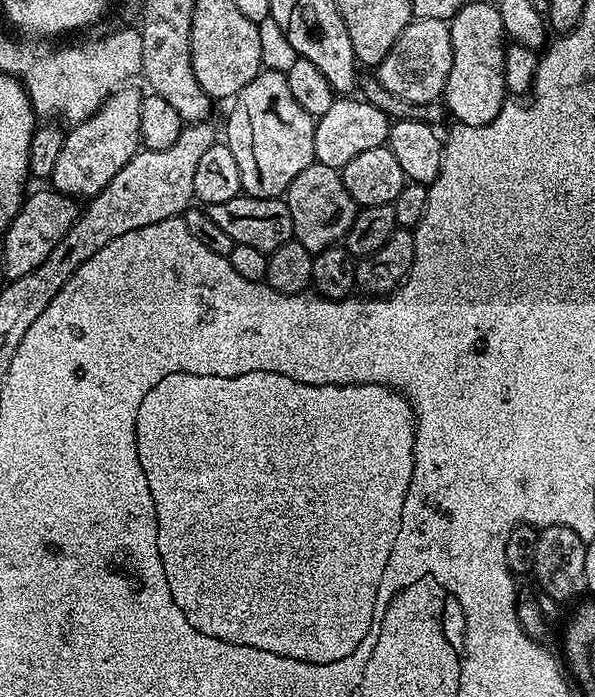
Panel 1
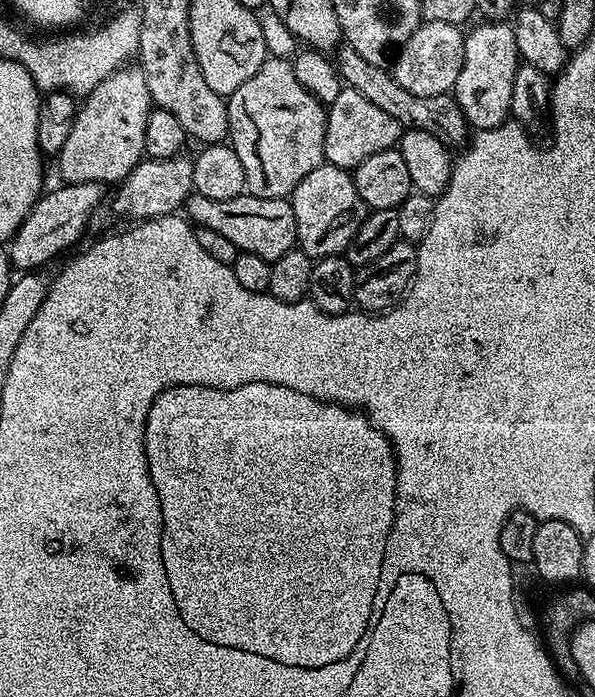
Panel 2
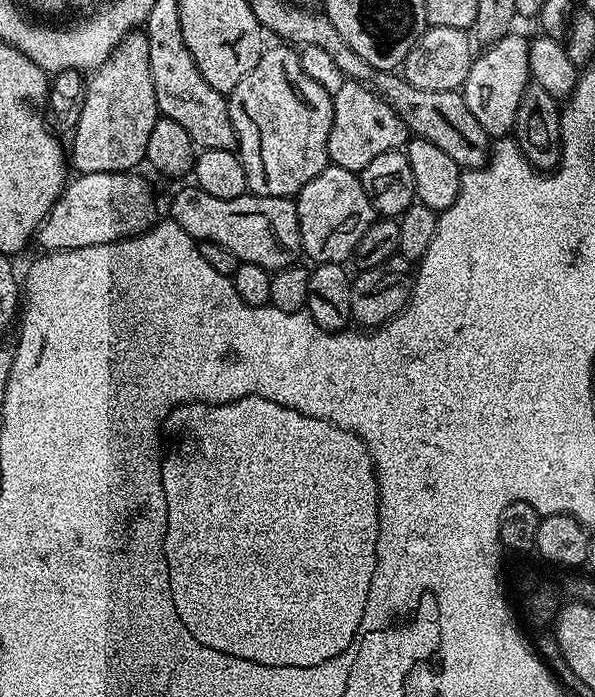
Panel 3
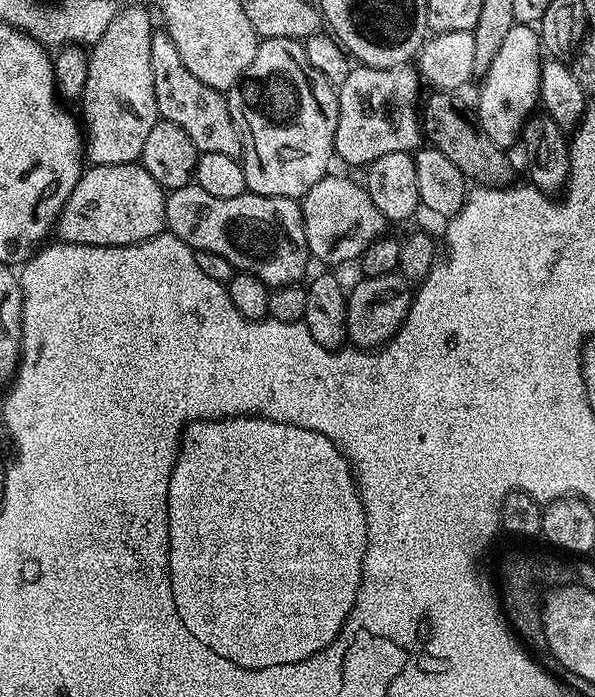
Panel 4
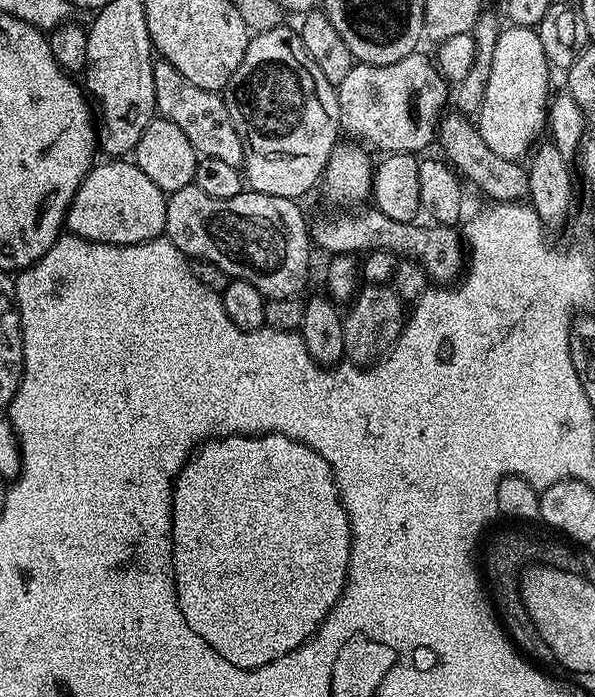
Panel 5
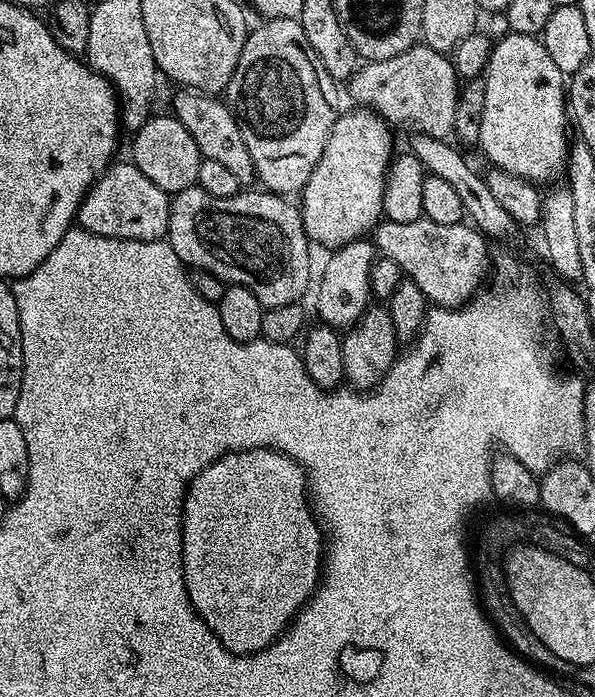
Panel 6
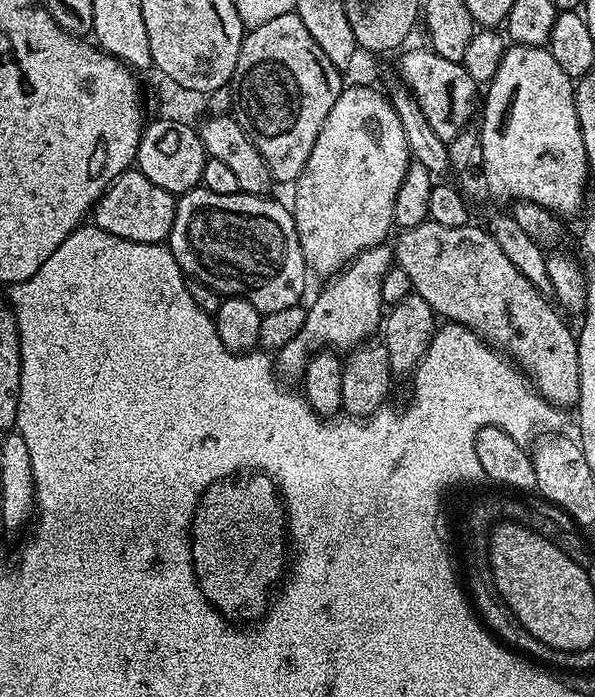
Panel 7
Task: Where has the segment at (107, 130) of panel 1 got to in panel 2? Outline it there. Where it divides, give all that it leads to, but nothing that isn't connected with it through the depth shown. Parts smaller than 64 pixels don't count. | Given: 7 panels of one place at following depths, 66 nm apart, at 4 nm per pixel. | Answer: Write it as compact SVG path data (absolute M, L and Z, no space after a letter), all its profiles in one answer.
M122 66L110 78L98 82L76 109L74 130L62 146L60 180L65 184L119 185L145 159L146 118L154 105L139 66Z

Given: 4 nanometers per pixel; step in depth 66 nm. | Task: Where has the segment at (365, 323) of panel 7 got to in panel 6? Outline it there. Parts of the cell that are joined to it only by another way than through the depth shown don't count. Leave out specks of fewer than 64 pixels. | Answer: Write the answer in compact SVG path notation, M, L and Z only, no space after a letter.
M361 238L344 244L338 249L335 249L331 253L332 256L324 264L324 269L319 269L318 272L318 283L315 285L316 288L316 312L323 323L329 324L330 327L337 330L347 330L360 319L360 316L370 307L370 297L372 291L370 290L370 270L374 266L374 262L378 258L376 251L376 245L371 239Z

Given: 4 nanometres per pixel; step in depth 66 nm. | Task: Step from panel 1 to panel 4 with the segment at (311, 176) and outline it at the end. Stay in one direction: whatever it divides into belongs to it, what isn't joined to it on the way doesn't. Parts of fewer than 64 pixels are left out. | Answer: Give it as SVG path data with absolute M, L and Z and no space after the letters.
M329 174L324 176L302 198L300 213L304 219L304 229L306 230L306 242L313 261L321 260L324 264L344 264L347 260L359 261L360 256L370 246L370 242L378 236L385 235L386 221L384 215L370 202L370 194L363 183L347 180L344 176Z

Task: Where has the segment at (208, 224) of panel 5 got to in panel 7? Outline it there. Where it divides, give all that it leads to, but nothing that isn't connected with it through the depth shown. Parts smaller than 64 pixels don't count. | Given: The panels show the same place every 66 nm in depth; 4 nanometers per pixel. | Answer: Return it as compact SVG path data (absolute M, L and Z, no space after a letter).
M191 188L176 202L174 226L167 238L167 245L185 277L202 282L220 293L221 297L241 296L249 300L262 314L274 310L286 310L286 306L301 303L304 283L310 277L310 269L304 262L302 246L298 242L296 219L287 203L268 200L267 195L248 196L242 191L234 194L214 194L205 188Z

